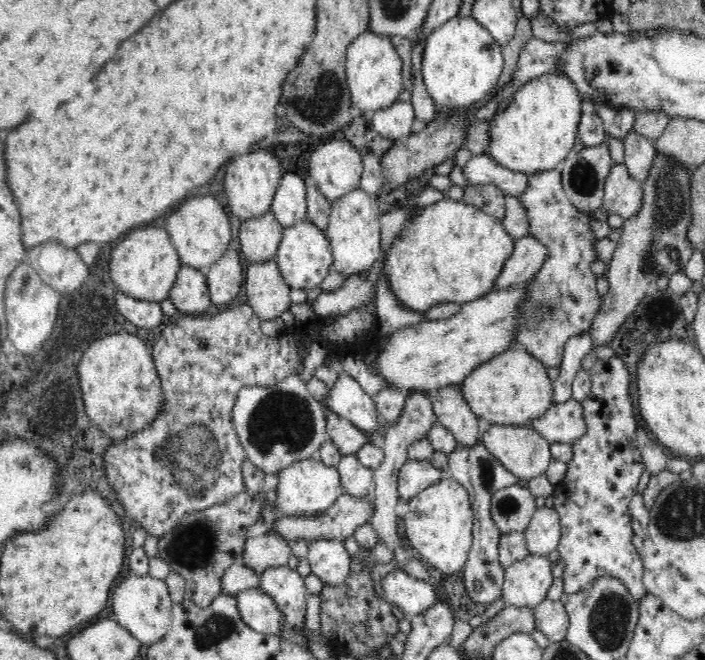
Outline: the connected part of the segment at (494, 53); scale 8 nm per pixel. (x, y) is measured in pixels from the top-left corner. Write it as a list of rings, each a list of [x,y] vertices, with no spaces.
[[[455,16],[435,28],[424,40],[422,80],[431,99],[448,108],[466,110],[495,87],[502,72],[501,44],[475,18]]]

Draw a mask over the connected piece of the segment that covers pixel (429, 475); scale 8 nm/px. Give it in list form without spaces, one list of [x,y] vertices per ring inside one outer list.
[[[408,460],[398,471],[396,490],[402,501],[409,501],[410,497],[422,492],[431,484],[436,484],[446,472],[432,466],[429,460],[414,461]]]

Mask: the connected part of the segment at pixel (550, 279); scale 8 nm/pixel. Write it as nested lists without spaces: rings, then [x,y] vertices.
[[[559,168],[530,175],[528,187],[517,198],[528,217],[528,237],[546,248],[547,257],[526,283],[526,292],[516,310],[511,338],[517,347],[523,348],[546,368],[558,368],[566,341],[582,332],[589,332],[602,302],[596,290],[596,274],[590,270],[590,264],[598,260],[590,226],[592,218],[573,206],[566,197]]]

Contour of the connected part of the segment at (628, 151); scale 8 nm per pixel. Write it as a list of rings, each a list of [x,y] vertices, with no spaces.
[[[630,130],[624,136],[623,145],[625,148],[623,164],[634,181],[644,183],[650,175],[656,156],[654,141]]]

